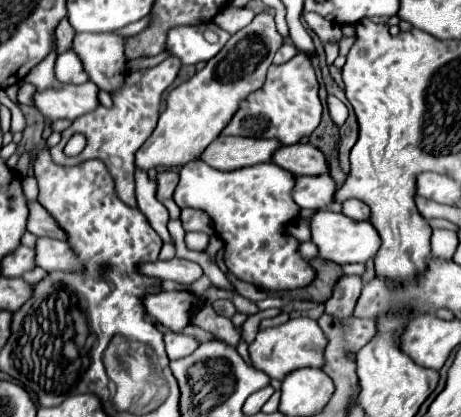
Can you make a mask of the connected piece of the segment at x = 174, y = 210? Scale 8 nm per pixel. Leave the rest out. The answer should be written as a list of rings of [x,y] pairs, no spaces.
[[[163,170],[157,174],[157,200],[169,210],[169,218],[179,218],[181,210],[173,202],[173,192],[179,182],[179,176],[175,170]]]

